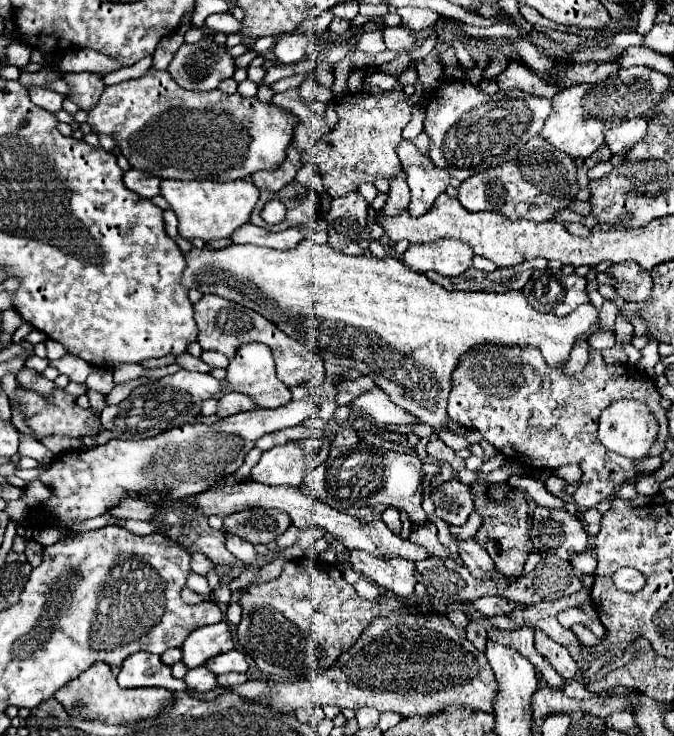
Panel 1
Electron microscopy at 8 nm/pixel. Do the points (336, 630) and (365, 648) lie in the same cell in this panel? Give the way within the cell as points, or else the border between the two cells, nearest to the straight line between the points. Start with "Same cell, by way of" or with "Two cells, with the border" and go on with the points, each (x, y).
Two cells, with the border (326, 671), (334, 666), (338, 657), (341, 657), (346, 651), (350, 650), (350, 647), (353, 647), (358, 642), (362, 631), (375, 618), (387, 615)

